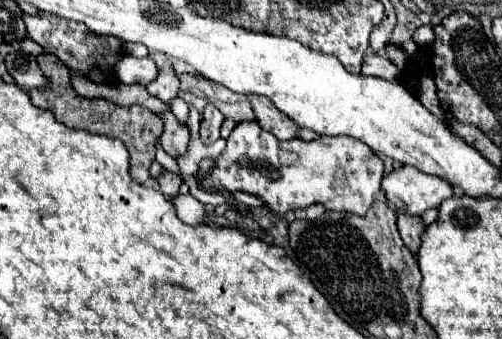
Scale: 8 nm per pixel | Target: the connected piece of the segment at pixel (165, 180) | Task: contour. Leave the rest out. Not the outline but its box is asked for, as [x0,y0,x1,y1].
[158,172,182,198]

